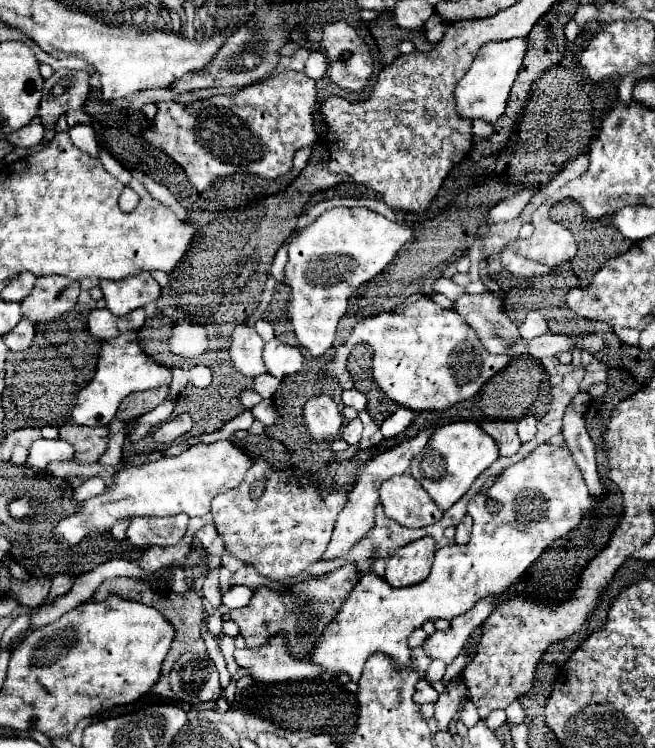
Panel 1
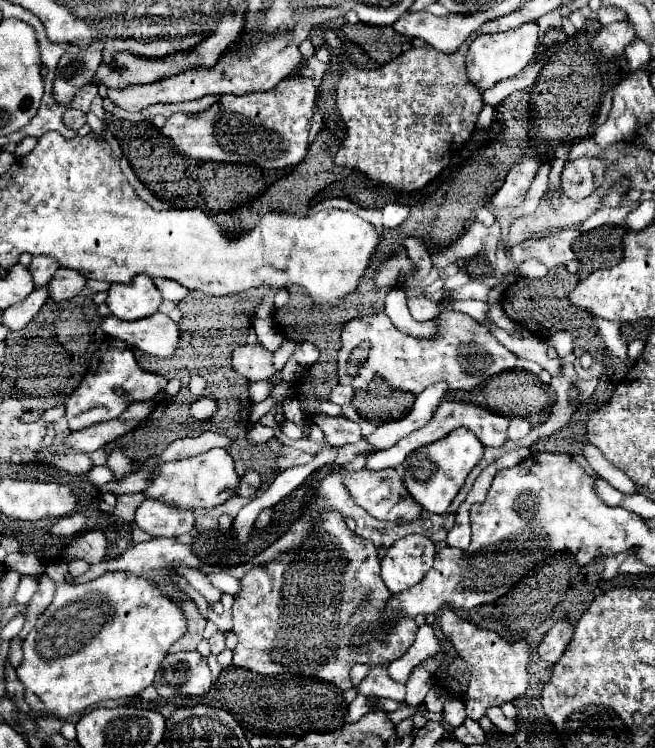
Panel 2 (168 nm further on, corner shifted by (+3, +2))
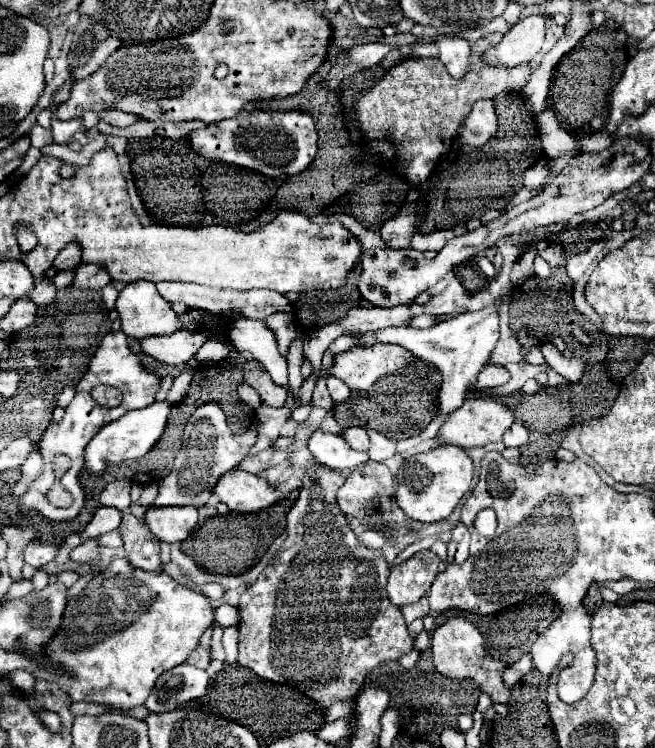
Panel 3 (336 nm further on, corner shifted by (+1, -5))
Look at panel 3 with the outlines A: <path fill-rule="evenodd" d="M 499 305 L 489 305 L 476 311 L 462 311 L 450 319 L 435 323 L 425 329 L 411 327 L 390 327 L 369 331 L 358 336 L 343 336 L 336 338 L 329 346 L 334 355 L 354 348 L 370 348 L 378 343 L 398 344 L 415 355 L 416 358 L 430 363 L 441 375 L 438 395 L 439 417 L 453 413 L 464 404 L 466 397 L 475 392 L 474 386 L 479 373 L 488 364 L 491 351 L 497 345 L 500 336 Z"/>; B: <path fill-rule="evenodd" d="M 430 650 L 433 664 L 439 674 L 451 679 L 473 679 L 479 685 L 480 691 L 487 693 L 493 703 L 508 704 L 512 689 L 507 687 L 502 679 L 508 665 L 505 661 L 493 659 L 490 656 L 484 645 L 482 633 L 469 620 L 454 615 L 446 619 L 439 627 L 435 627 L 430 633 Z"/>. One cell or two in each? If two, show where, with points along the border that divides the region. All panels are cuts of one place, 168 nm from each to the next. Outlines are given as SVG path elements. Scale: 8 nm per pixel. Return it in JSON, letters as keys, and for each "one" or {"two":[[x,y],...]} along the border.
{"A":"one","B":"one"}

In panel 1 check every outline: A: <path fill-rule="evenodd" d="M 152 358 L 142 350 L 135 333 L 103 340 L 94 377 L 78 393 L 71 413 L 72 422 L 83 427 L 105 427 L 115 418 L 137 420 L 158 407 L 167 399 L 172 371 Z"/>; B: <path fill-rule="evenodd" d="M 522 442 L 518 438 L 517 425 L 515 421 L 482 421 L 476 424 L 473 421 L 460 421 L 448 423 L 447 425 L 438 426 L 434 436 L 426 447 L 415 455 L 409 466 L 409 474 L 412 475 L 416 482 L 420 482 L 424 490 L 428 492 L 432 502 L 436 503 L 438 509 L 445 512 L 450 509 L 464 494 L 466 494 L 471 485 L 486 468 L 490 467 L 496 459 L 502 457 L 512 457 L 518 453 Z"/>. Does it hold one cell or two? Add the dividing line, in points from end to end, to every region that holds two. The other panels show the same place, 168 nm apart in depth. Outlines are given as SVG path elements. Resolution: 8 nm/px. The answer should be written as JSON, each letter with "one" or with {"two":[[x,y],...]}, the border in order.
{"A":{"two":[[167,387],[164,385],[154,389],[131,392],[117,406],[116,417]]},"B":{"two":[[479,424],[495,442],[496,448],[501,455]]}}

